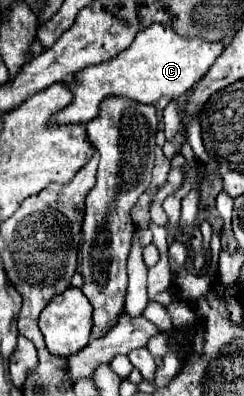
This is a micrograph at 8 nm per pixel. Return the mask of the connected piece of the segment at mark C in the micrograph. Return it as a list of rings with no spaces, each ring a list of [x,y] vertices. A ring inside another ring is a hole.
[[[153,23],[143,29],[135,41],[115,55],[111,61],[89,65],[75,75],[75,81],[69,85],[73,93],[73,103],[59,111],[53,117],[53,123],[89,123],[97,113],[99,105],[109,95],[129,97],[139,103],[157,103],[161,97],[181,97],[193,89],[193,85],[209,71],[215,59],[223,51],[223,41],[205,41],[205,39],[185,39],[173,31],[173,27],[163,23]]]

